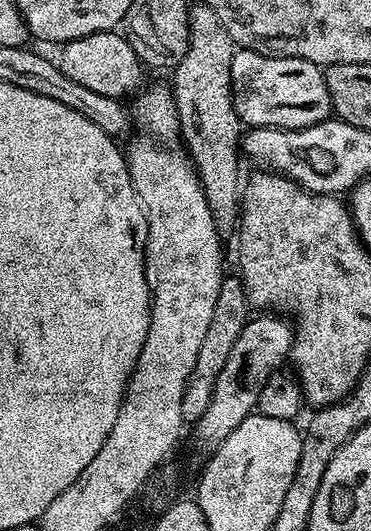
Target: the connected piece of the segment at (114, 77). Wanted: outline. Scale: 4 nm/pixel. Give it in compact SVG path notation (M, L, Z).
M116 30L100 31L87 37L71 39L60 48L60 51L59 66L63 74L71 77L71 81L75 81L78 85L91 89L91 93L103 93L103 97L124 100L125 95L132 96L142 90L142 61L135 53L135 49L131 49L129 40L124 34Z

